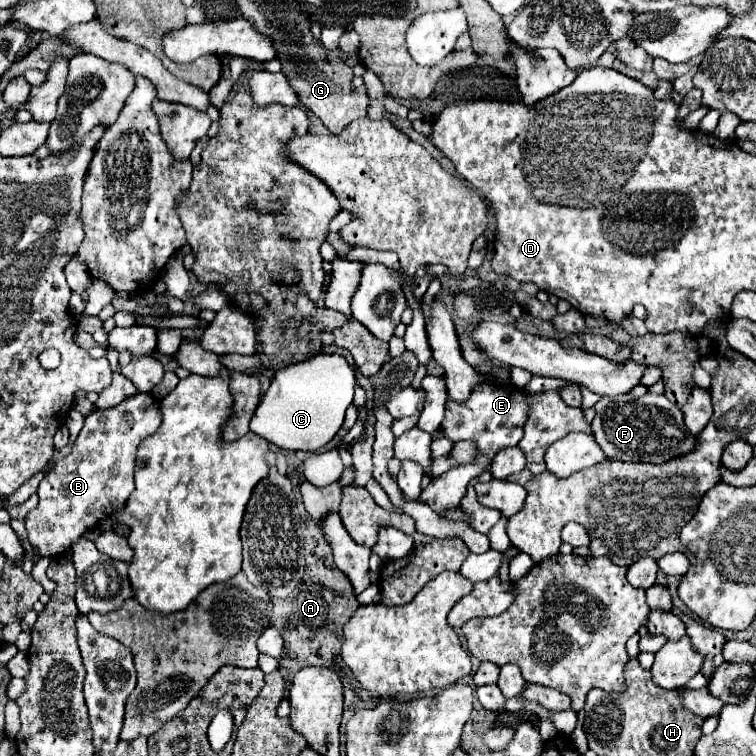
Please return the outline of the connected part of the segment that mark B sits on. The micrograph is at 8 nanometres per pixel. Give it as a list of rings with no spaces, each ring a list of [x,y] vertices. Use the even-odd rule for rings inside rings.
[[[138,392],[116,407],[86,416],[72,452],[60,458],[44,476],[38,486],[40,502],[26,516],[28,540],[40,556],[52,558],[68,550],[86,530],[114,516],[128,502],[134,490],[136,448],[161,424],[159,402],[150,397],[151,393]]]

